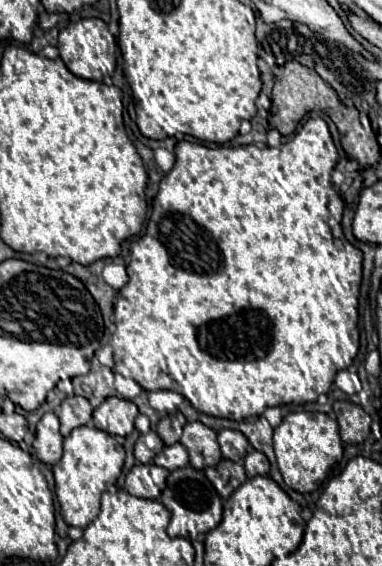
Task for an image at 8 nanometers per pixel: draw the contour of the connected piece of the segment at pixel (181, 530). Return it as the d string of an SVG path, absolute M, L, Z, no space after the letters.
M191 466L177 468L169 474L167 486L159 496L159 502L171 512L171 522L167 528L169 536L183 536L195 540L199 534L207 534L211 528L215 528L221 520L221 496L205 478L205 474Z

